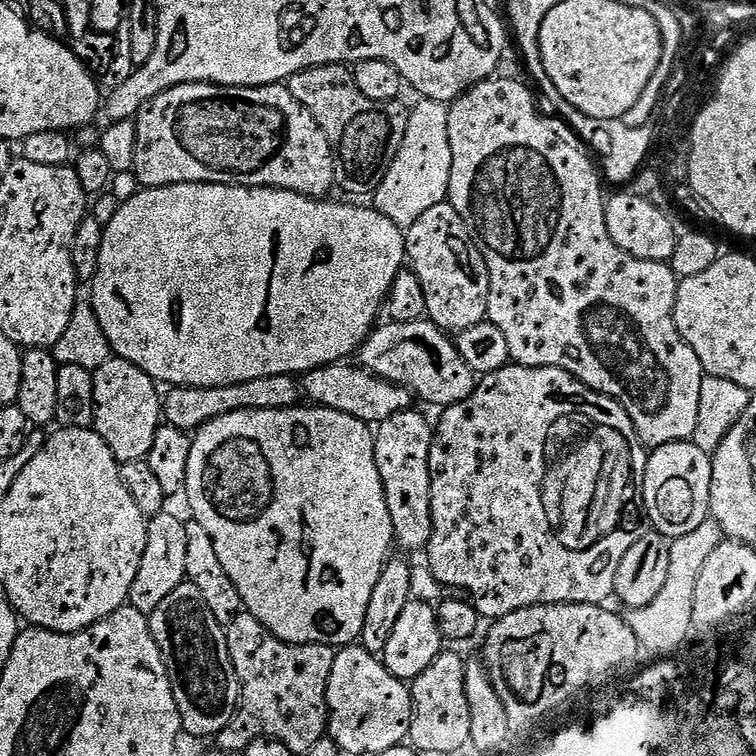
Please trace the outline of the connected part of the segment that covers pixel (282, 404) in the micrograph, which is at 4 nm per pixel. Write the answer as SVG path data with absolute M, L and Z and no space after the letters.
M274 374L270 378L254 378L254 382L242 382L230 386L218 386L217 388L178 388L173 387L172 392L163 397L162 416L167 423L173 424L175 428L181 428L183 432L195 433L206 422L218 418L222 414L230 414L238 410L286 410L297 407L302 400L302 388L296 376L286 374Z

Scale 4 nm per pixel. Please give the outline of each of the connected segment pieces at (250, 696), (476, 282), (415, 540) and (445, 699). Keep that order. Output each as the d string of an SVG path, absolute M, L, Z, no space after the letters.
M247 610L240 611L234 618L234 622L227 624L226 631L228 633L230 658L234 662L234 670L238 674L238 682L240 683L240 711L236 713L235 718L214 738L215 747L222 751L239 754L239 752L243 753L247 750L255 740L267 738L269 740L282 741L293 754L300 754L300 752L301 754L307 754L326 736L328 731L328 683L330 682L330 670L334 666L337 649L330 644L288 644L285 640L278 639L265 624L258 622L258 618L254 618L252 613Z
M445 202L438 206L430 206L430 210L426 210L426 214L418 218L418 222L407 225L404 246L407 263L411 271L418 274L418 282L422 282L422 291L426 294L427 319L447 334L459 334L487 321L490 270L486 266L472 229L462 218L462 214L454 210L452 204Z
M417 410L399 412L386 418L374 432L376 438L376 461L378 472L384 483L386 504L392 519L392 535L397 549L404 552L416 552L427 549L432 537L432 499L430 498L430 450L434 435L433 421L428 421Z
M441 651L434 662L416 680L411 681L412 725L408 740L417 753L456 752L459 748L469 747L470 698L466 694L466 670L468 664L456 652Z

